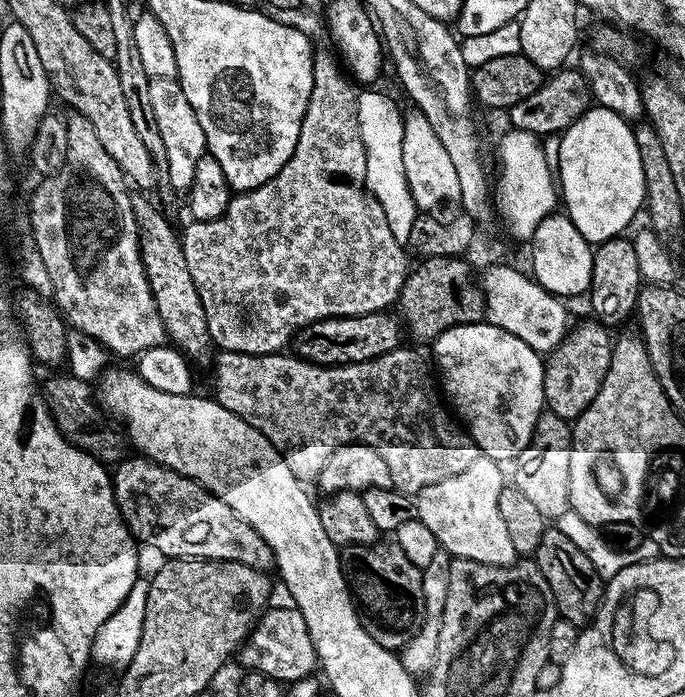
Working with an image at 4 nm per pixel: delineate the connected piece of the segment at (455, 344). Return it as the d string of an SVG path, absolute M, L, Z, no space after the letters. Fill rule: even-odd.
M481 322L478 324L459 324L447 328L437 340L431 341L430 348L436 355L435 367L442 382L442 392L451 411L458 417L459 423L467 429L481 453L497 462L515 461L522 450L532 441L534 426L540 413L545 411L544 402L544 365L541 353L536 352L522 338L514 338L498 326Z

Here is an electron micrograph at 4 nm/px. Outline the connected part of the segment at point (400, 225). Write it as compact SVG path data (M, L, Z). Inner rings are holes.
M364 90L357 95L358 126L362 130L362 142L366 150L366 182L368 191L378 198L382 210L386 210L386 222L394 230L394 238L406 242L410 238L410 226L414 226L418 209L410 194L410 186L402 168L402 134L404 116L384 92Z

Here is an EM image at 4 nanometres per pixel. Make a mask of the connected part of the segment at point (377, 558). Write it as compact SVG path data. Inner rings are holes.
M377 542L374 544L349 544L342 552L342 567L344 575L350 581L350 591L359 611L364 629L383 648L393 650L403 649L405 644L416 636L416 632L424 625L426 601L424 599L424 573L421 568L414 566L410 558L394 542Z

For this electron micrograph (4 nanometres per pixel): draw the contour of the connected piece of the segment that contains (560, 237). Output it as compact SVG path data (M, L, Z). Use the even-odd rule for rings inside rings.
M553 212L539 222L529 243L530 267L533 279L552 295L561 298L584 295L591 289L593 276L593 247L582 238L578 228L562 212Z

